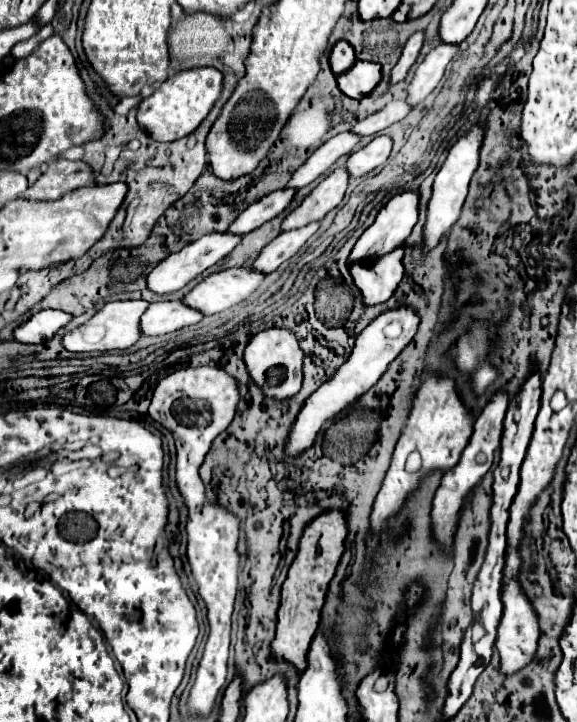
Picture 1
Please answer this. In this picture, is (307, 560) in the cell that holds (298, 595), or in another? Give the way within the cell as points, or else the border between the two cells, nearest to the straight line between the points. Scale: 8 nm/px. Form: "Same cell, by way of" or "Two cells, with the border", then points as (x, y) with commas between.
Same cell, by way of (305, 579)

